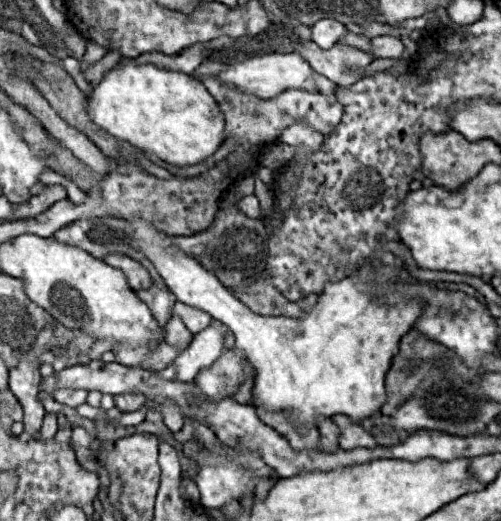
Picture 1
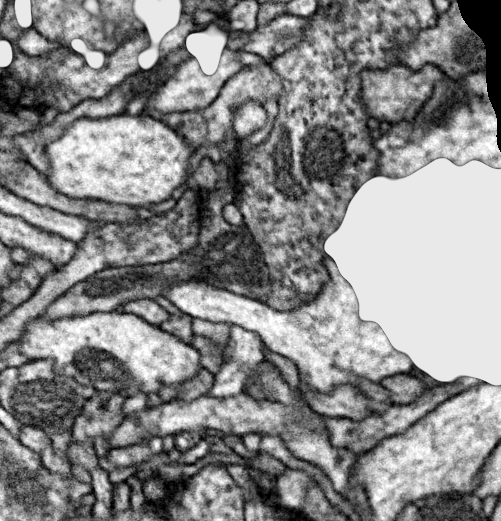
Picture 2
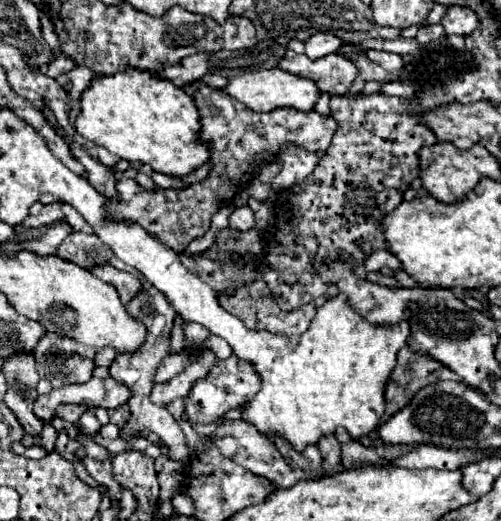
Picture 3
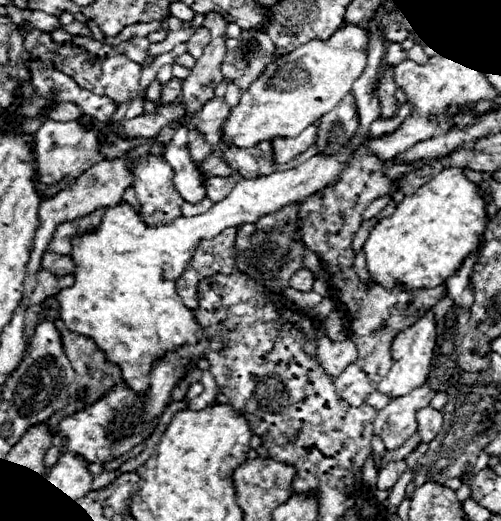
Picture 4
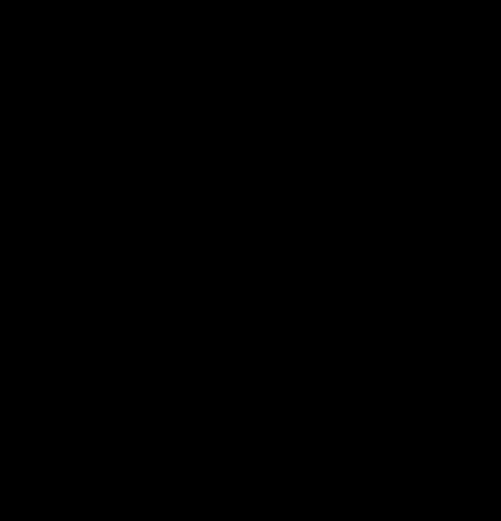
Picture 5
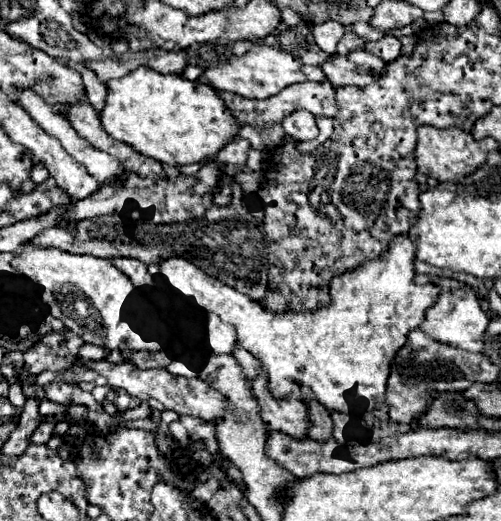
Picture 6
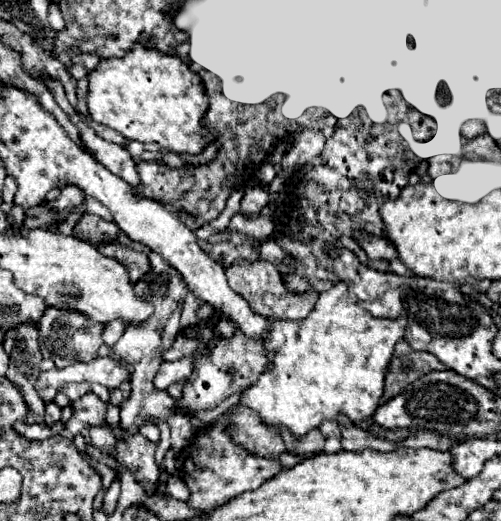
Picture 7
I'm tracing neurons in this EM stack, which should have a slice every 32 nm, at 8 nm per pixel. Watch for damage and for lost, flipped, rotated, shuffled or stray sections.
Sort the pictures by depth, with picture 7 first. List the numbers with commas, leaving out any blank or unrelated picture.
7, 3, 4, 1, 2, 6

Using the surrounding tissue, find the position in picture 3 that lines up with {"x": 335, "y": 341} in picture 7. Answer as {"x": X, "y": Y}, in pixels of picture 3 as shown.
{"x": 334, "y": 355}

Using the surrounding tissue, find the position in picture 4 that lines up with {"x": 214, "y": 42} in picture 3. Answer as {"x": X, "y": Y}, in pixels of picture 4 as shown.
{"x": 476, "y": 328}

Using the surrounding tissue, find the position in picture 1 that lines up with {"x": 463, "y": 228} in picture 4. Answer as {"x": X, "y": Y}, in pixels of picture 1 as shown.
{"x": 136, "y": 78}

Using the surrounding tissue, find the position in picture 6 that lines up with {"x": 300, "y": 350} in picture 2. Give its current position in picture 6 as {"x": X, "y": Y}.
{"x": 270, "y": 353}

